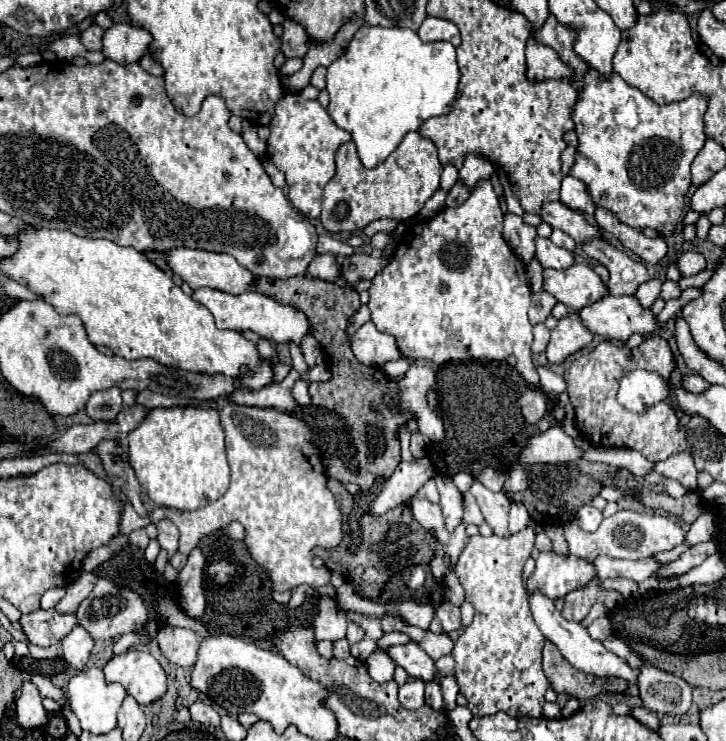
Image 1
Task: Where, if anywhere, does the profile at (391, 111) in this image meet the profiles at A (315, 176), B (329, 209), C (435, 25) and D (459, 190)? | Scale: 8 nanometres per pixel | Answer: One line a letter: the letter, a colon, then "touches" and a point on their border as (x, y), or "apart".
A: touches (337, 124)
B: touches (384, 159)
C: touches (435, 41)
D: apart

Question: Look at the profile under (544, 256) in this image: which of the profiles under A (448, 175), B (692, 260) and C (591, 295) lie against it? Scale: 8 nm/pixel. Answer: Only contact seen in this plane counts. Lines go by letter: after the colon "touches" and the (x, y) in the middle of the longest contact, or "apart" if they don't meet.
A: apart
B: apart
C: touches (559, 268)

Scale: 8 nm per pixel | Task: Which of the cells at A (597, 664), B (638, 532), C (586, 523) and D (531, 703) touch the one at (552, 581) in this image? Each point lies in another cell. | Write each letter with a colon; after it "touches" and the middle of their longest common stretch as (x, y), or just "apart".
A: touches (543, 595)
B: touches (578, 556)
C: apart
D: touches (525, 587)

